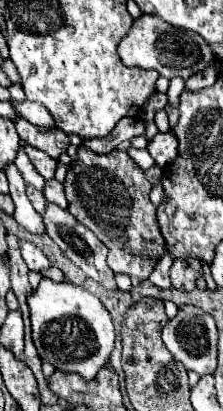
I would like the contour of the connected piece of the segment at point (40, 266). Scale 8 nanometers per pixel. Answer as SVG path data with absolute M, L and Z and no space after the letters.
M20 241L20 251L22 251L22 259L30 271L44 271L50 267L50 259L34 243Z

